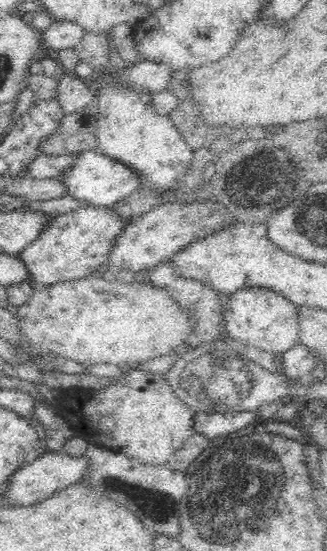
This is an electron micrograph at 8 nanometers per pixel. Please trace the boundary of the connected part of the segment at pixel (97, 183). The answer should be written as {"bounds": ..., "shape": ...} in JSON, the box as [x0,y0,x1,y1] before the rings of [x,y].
{"bounds":[62,150,140,207],"shape":[[[95,150],[80,152],[75,164],[62,175],[62,182],[66,186],[67,196],[81,201],[87,207],[117,207],[121,202],[140,188],[138,173],[126,164],[117,162]]]}

